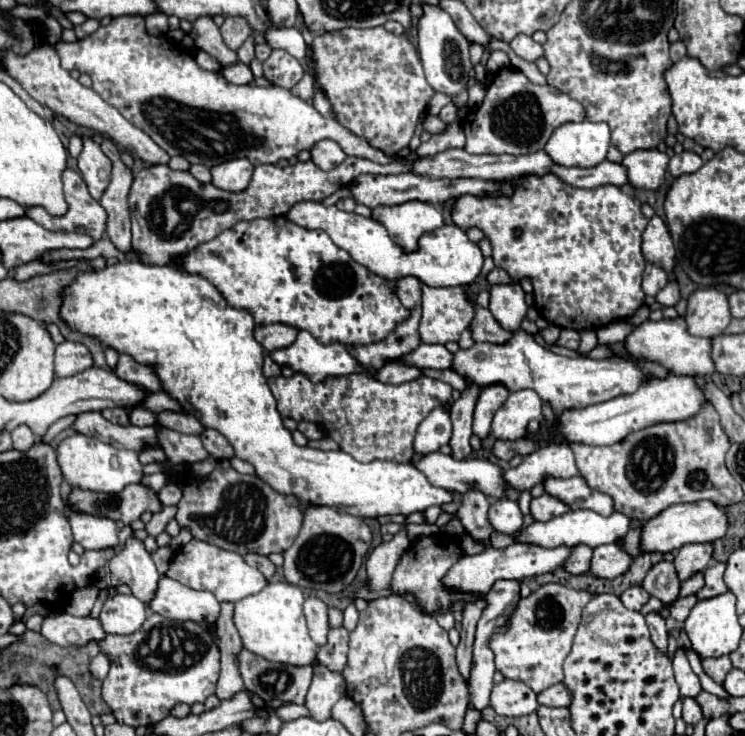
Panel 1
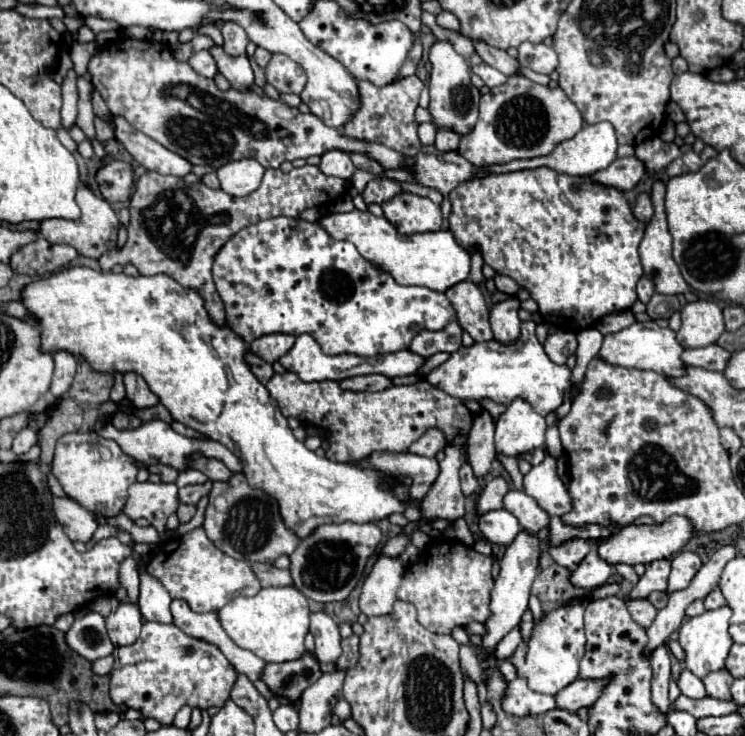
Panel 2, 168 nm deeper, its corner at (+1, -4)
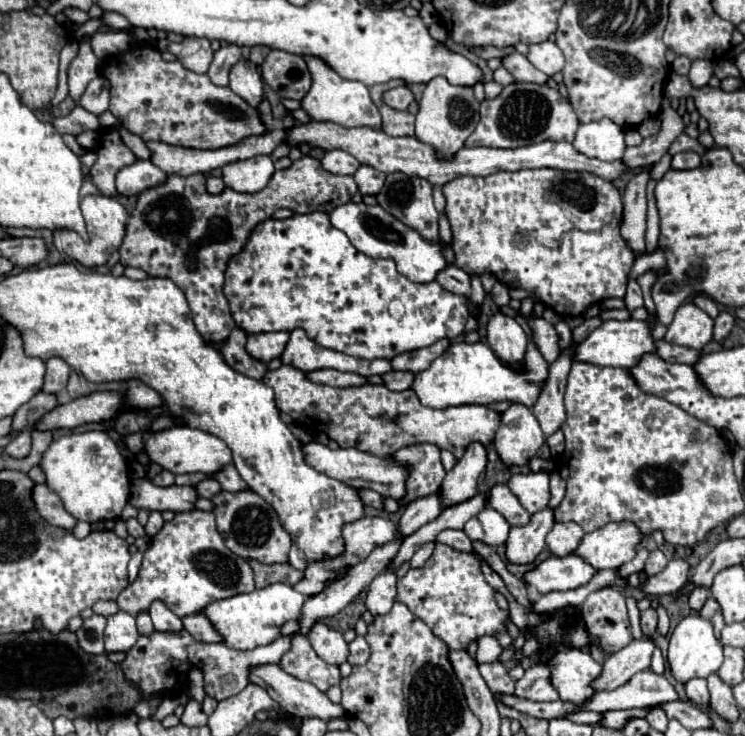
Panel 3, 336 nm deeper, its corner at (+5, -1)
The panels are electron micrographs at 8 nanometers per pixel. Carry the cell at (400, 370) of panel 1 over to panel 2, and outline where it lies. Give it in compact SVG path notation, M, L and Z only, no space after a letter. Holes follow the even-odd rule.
M373 374L373 376L355 376L355 378L343 380L343 382L339 382L339 384L341 384L341 388L349 388L349 390L369 390L369 392L385 390L385 388L391 388L391 386L393 386L391 378L381 376L381 374Z

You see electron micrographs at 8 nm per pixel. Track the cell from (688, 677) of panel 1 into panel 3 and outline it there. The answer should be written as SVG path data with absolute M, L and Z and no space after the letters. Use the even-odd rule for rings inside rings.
M693 679L685 683L685 693L691 703L697 707L707 707L709 705L709 691L707 691L707 679Z

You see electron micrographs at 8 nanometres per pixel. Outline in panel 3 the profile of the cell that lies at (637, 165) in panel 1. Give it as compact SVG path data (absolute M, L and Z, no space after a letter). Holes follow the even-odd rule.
M683 133L683 135L677 137L677 141L671 145L669 153L671 153L671 155L677 155L677 153L681 153L681 151L697 151L699 155L703 155L707 149L705 149L697 139L693 139L693 137L689 137L687 133Z

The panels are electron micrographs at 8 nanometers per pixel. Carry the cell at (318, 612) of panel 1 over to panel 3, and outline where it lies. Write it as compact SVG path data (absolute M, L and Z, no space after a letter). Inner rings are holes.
M323 623L313 625L313 629L309 633L309 641L311 641L315 653L331 665L341 665L349 657L349 647L347 647L347 641L343 639L343 635L339 631L329 629Z

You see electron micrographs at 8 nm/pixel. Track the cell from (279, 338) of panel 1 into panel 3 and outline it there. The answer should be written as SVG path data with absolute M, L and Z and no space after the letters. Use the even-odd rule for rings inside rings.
M277 331L277 333L251 333L247 337L247 353L263 363L269 363L271 359L281 357L285 345L289 341L287 331Z

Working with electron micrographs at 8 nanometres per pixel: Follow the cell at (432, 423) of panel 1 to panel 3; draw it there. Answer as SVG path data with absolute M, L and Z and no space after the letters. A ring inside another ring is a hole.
M421 443L421 445L409 445L399 449L397 453L393 453L393 461L397 465L407 465L411 469L409 477L405 481L405 497L399 499L399 505L405 507L407 503L419 499L419 497L427 497L439 491L441 481L445 477L445 469L441 465L441 455L439 455L439 447L437 445L429 445L429 443Z

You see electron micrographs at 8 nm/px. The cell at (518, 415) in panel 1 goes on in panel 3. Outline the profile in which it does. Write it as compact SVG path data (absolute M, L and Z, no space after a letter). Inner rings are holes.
M513 403L501 417L501 425L495 435L495 451L499 459L511 465L529 465L545 443L545 435L537 425L535 415L529 407Z

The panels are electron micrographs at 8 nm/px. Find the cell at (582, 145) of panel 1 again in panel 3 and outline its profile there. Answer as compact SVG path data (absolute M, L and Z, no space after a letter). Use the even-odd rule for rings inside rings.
M609 119L583 123L577 129L573 147L587 157L601 161L617 161L625 153L625 129Z

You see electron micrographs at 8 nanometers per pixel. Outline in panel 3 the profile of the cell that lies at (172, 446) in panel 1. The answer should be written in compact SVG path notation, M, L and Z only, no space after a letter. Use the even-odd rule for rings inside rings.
M227 465L225 469L217 471L213 475L213 479L217 479L221 483L223 491L247 491L249 489L249 485L239 477L239 473L233 465Z

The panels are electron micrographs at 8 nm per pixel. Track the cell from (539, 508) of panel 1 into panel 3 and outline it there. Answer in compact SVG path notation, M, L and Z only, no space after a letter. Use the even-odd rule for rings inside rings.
M495 485L491 487L489 495L487 495L487 507L495 509L497 513L501 513L505 517L505 521L509 525L527 525L529 523L529 513L521 507L521 503L517 501L517 497L511 493L511 489L507 485Z

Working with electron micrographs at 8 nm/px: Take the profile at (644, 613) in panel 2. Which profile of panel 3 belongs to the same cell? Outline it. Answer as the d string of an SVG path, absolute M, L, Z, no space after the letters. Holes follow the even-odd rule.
M649 607L647 611L641 613L641 629L649 637L657 633L657 611L653 607Z

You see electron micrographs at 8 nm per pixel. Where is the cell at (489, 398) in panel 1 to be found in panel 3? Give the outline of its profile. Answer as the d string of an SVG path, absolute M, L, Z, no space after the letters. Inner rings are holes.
M473 443L443 479L439 489L441 505L453 507L477 495L477 479L479 473L485 469L485 465L487 465L485 447L481 443Z

